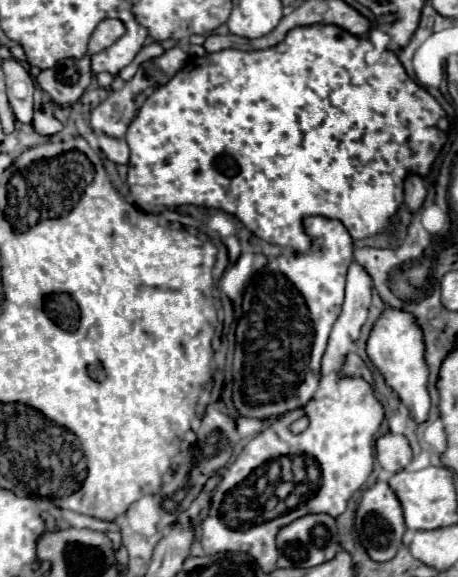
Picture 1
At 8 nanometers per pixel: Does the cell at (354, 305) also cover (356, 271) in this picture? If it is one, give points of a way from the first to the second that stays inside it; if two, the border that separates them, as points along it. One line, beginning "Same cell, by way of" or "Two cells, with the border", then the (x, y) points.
Same cell, by way of (358, 289)

